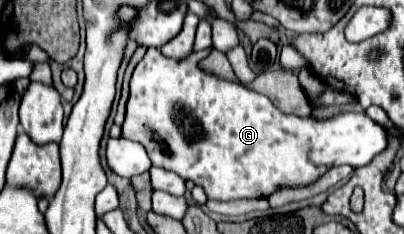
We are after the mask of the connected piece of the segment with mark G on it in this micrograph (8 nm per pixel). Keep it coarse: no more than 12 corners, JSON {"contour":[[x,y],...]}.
{"contour":[[149,47],[123,137],[209,199],[365,167],[365,113],[285,115]]}

